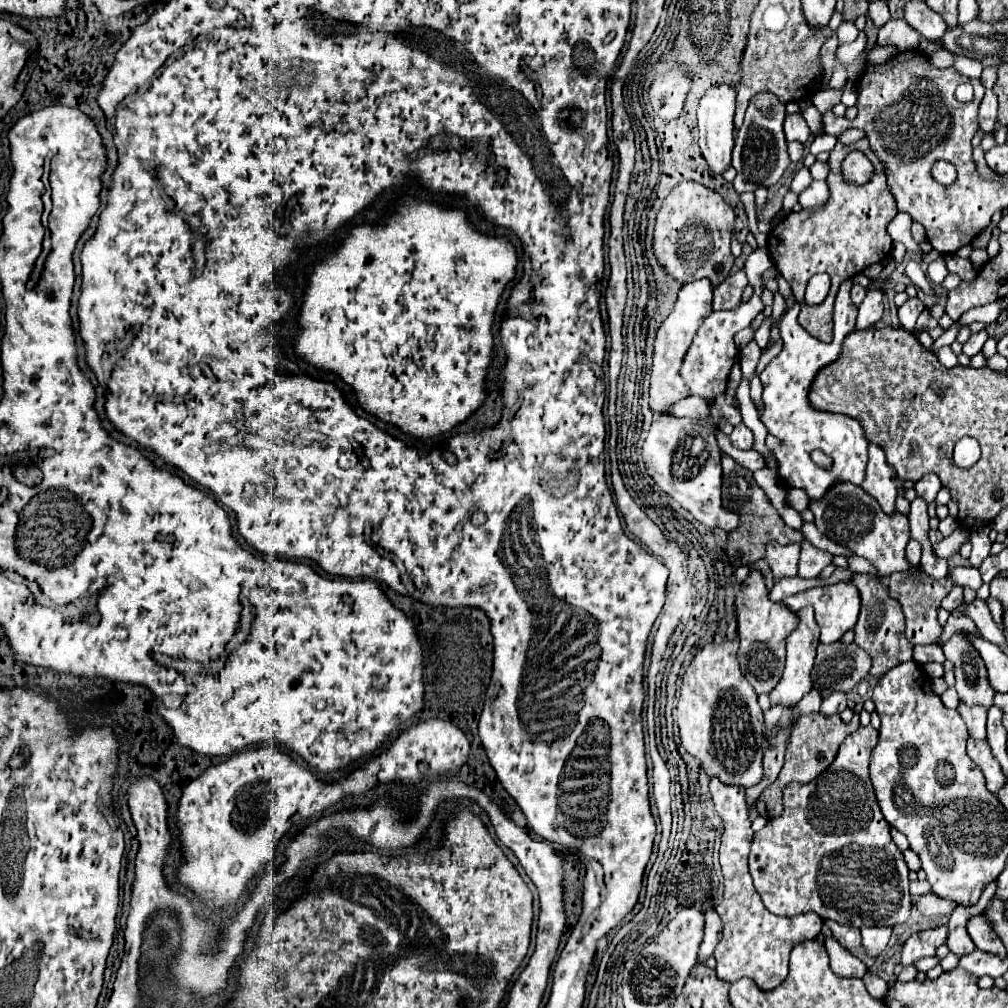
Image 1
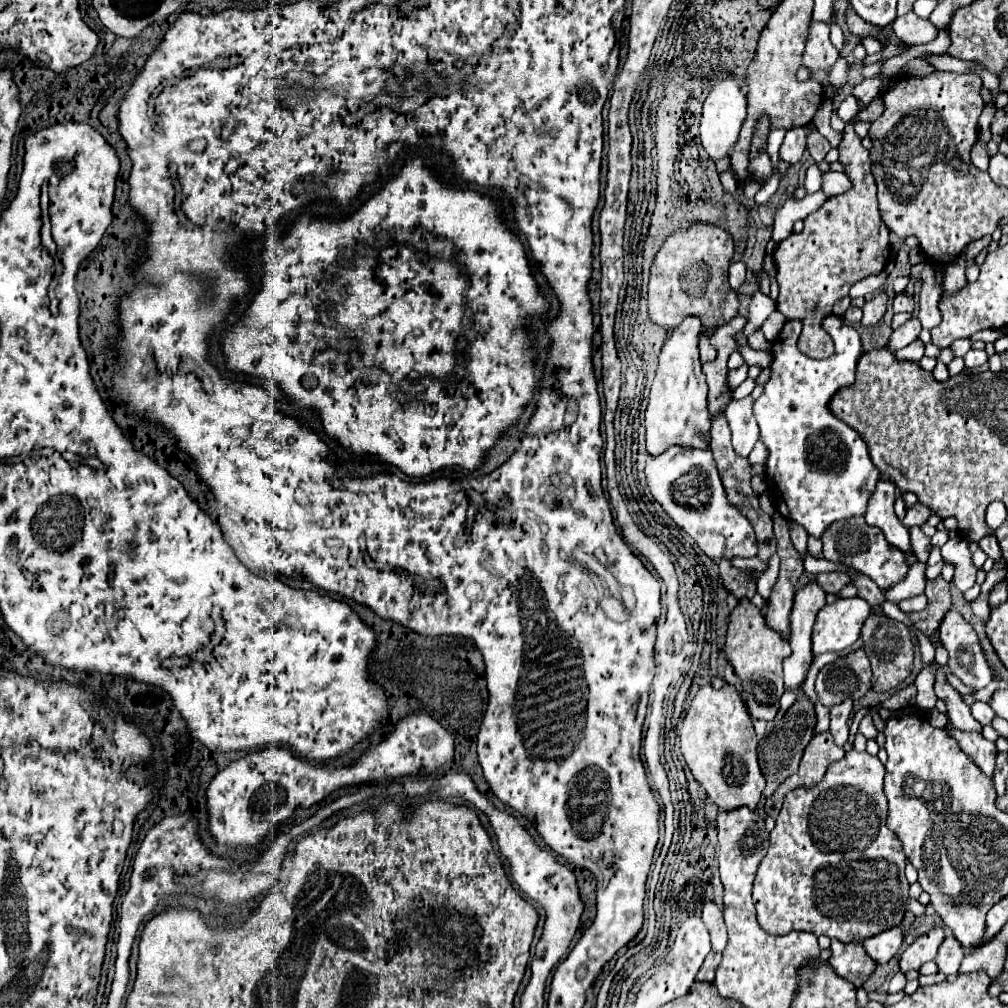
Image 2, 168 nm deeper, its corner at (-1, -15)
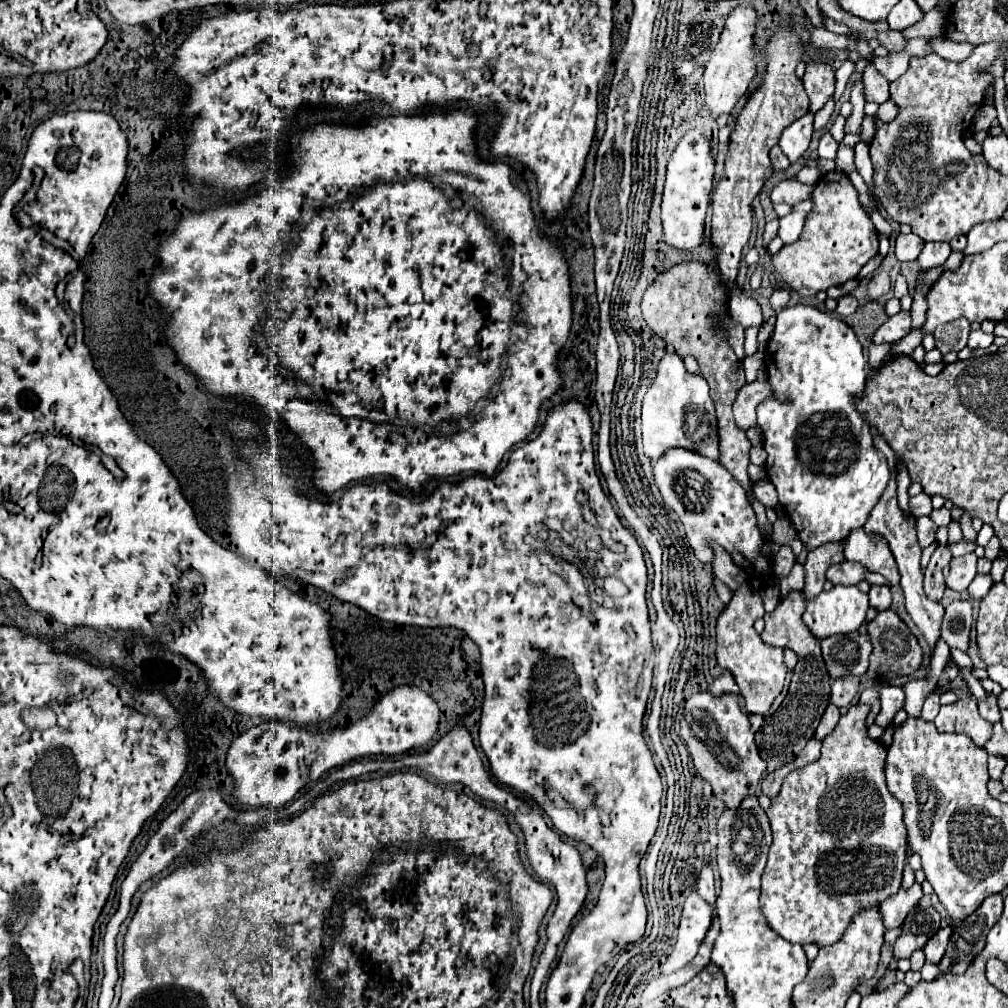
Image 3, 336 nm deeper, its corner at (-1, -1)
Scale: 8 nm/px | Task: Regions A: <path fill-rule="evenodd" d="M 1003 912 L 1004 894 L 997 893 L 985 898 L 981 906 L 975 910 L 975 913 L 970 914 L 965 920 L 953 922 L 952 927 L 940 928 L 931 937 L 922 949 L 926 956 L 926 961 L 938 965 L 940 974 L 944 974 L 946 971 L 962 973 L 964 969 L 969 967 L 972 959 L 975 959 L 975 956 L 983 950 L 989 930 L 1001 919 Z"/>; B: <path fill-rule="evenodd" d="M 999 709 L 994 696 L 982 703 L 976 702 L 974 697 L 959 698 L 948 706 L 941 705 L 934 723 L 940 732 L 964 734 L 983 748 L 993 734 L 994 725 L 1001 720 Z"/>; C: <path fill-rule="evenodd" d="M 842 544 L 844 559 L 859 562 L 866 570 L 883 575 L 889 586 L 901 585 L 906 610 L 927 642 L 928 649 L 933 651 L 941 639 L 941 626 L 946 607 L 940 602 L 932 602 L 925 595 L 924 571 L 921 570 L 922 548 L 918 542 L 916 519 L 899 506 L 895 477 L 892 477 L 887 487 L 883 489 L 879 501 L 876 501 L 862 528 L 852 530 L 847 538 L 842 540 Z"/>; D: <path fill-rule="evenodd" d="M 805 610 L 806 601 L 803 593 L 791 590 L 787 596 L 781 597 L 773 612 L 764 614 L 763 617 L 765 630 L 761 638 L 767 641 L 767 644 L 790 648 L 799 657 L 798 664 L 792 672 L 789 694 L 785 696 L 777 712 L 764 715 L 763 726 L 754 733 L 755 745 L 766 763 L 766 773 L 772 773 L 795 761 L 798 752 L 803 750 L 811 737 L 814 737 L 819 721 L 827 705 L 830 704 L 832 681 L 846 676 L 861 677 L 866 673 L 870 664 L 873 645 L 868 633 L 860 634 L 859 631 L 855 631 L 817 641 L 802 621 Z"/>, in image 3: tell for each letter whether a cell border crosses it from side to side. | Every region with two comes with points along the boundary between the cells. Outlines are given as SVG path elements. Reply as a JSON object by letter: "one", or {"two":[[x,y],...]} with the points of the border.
{"A":{"two":[[952,927],[948,946],[940,962],[937,964]]},"B":{"two":[[978,703],[977,708],[981,716],[994,724]]},"C":{"two":[[862,528],[878,533],[886,541],[900,573],[900,584]]},"D":{"two":[[820,641],[821,657],[826,673],[832,680]]}}

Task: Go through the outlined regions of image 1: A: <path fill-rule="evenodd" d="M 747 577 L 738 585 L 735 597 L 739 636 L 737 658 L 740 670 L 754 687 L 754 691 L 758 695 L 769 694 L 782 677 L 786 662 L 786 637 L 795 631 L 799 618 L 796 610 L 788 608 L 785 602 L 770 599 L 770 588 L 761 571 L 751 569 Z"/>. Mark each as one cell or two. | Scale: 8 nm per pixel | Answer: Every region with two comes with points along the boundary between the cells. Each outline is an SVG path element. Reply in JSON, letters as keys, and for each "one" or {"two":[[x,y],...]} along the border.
{"A":"one"}

